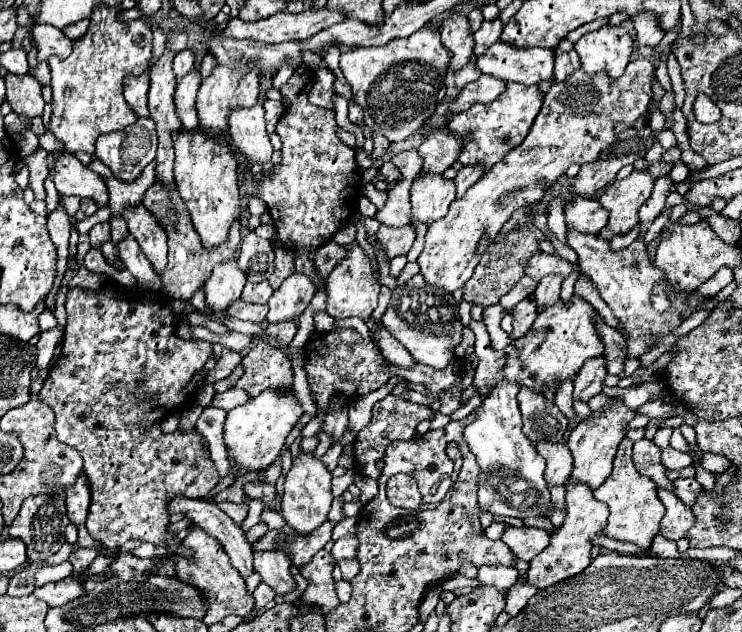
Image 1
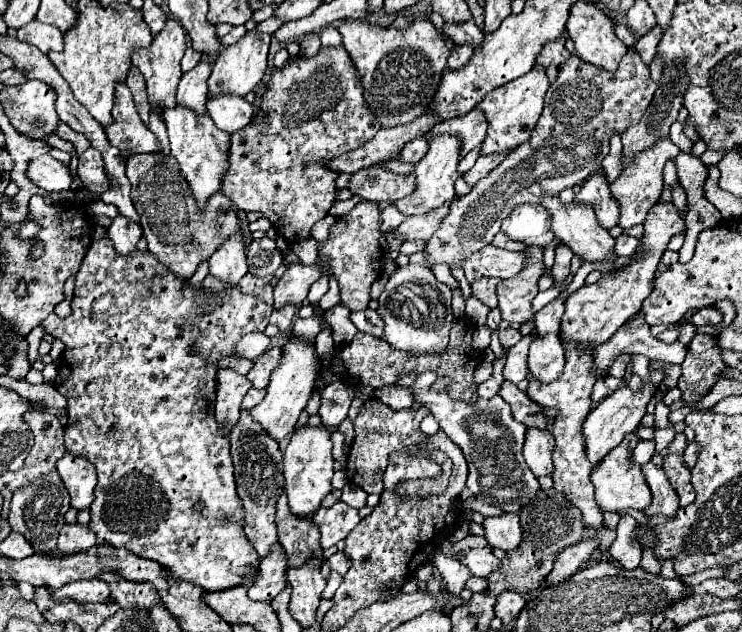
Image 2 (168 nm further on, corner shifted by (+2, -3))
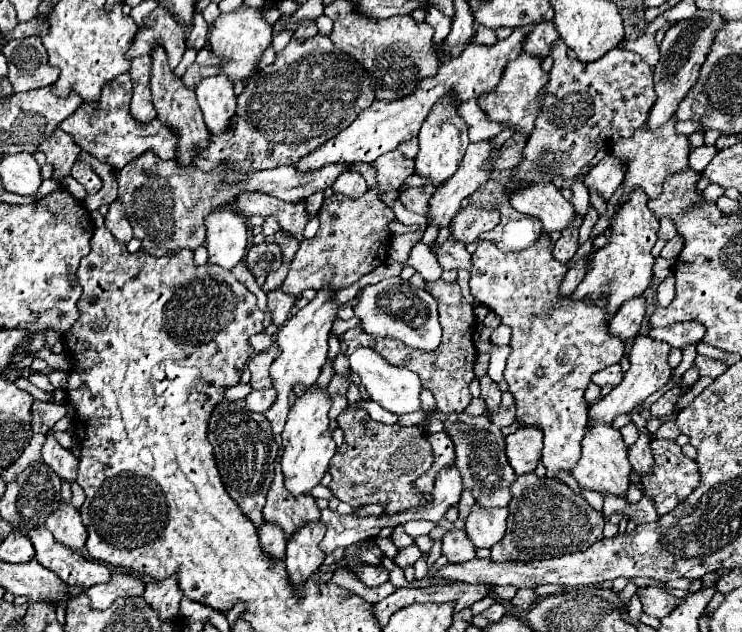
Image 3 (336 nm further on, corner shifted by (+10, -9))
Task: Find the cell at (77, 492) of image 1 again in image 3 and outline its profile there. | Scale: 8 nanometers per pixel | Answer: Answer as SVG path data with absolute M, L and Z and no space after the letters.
M51 431L47 433L47 443L45 443L41 455L43 455L45 465L47 465L49 469L53 469L63 481L67 481L67 483L75 483L75 481L77 481L79 461L75 459L75 455L73 455L69 449L61 447L61 445L55 441L55 437L53 437Z

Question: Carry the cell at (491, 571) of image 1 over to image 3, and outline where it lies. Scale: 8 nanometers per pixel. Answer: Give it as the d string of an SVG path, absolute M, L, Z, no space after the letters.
M451 529L445 533L443 537L443 555L451 561L451 563L467 563L471 561L475 555L475 547L473 543L467 539L465 531L459 531L459 529Z

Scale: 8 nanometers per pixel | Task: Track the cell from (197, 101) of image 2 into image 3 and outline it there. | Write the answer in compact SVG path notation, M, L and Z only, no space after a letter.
M193 63L187 71L185 71L185 75L181 77L181 81L183 81L183 85L185 87L197 87L197 83L201 83L203 79L207 79L207 77L213 77L213 75L219 75L221 71L217 71L217 65L213 65L213 67L201 67L201 65L197 65L197 63Z

